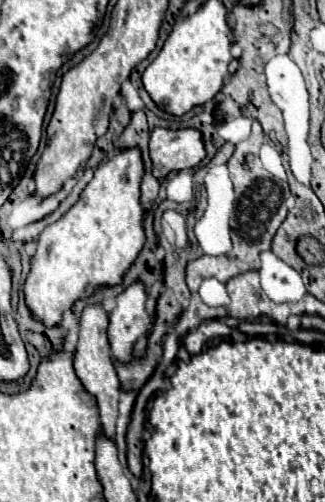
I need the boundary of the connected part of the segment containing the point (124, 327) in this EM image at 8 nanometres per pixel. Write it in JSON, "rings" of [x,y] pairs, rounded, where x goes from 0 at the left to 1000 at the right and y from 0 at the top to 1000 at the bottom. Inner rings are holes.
{"rings":[[[422,560],[360,592],[360,608],[335,624],[329,671],[342,707],[372,727],[409,719],[415,683],[452,663],[452,651],[465,651],[465,635],[446,620],[446,596],[446,572],[434,560]]]}

